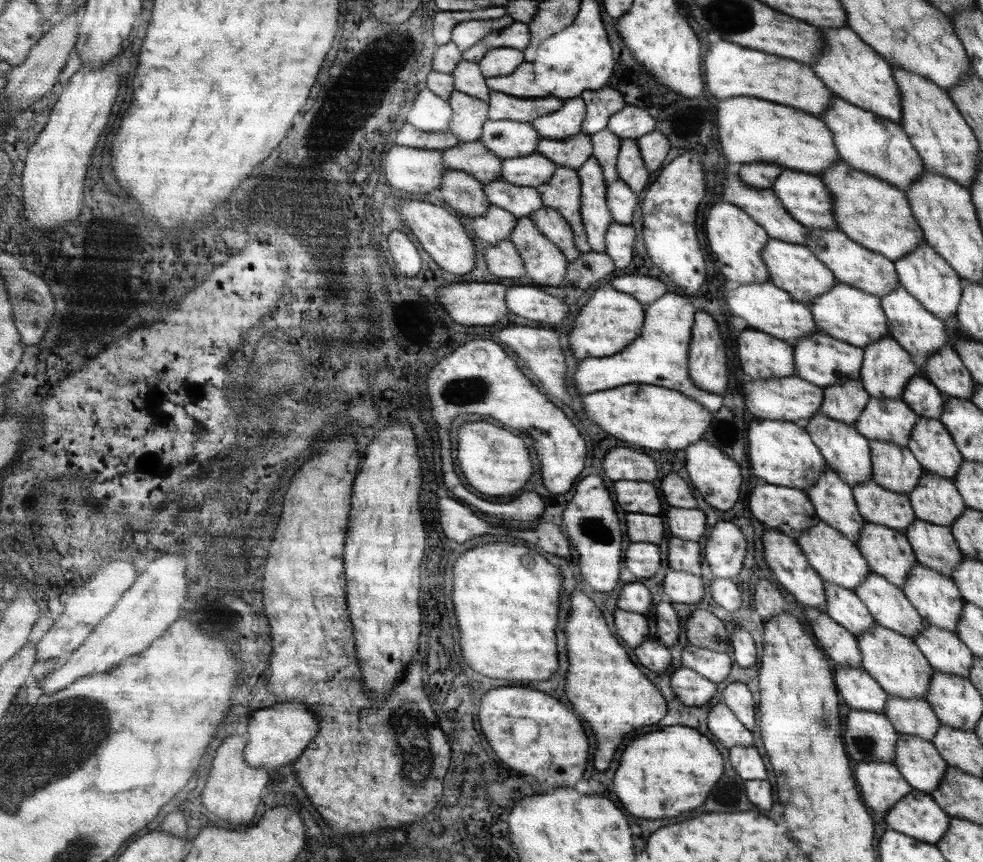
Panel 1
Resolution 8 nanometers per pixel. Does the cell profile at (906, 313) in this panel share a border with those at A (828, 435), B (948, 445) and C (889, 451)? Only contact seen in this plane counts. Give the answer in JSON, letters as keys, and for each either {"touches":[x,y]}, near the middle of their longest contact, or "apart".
{"A":"apart","B":"apart","C":"apart"}

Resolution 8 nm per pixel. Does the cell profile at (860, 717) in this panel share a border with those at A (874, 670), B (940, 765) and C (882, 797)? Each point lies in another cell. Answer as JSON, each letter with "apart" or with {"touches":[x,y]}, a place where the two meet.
{"A":"apart","B":{"touches":[895,748]},"C":{"touches":[873,761]}}

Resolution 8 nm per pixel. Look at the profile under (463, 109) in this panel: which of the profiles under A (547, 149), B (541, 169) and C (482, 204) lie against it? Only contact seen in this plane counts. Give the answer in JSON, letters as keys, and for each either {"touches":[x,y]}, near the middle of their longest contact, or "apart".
{"A":"apart","B":"apart","C":"apart"}

